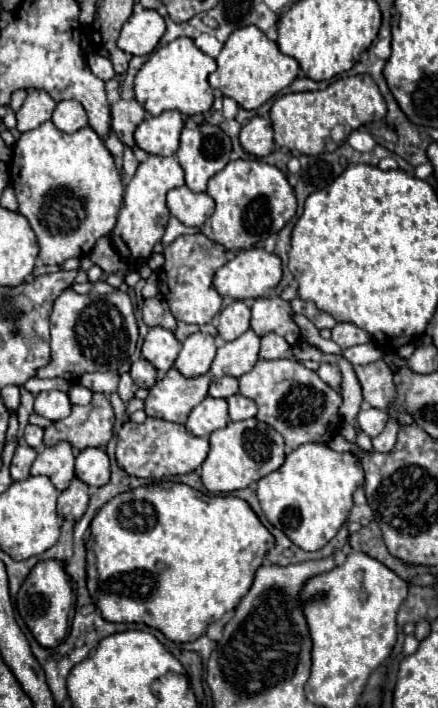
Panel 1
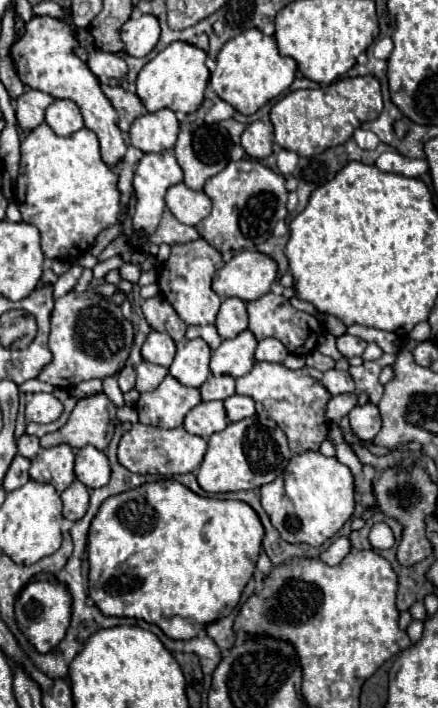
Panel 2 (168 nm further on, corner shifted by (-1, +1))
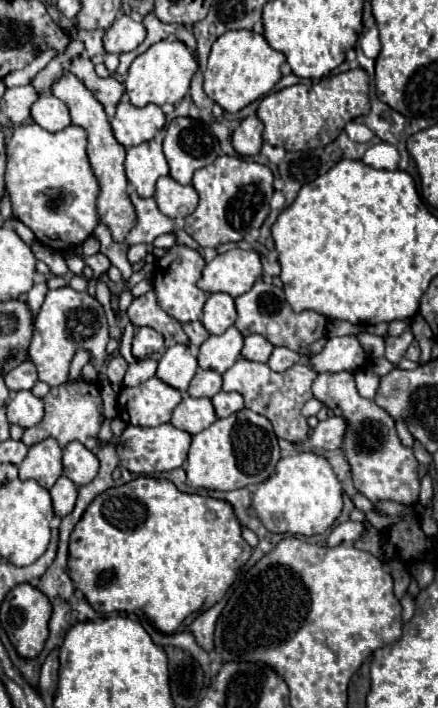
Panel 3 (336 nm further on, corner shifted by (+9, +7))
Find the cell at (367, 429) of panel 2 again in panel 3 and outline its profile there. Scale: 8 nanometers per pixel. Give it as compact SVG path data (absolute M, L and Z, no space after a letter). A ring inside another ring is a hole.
M329 417L325 421L319 421L315 431L301 443L297 443L299 451L309 449L339 449L345 441L347 433L347 421L343 417Z

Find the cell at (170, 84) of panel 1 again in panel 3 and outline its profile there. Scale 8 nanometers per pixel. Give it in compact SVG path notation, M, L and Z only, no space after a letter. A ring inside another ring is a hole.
M163 39L155 45L151 45L145 53L141 53L129 67L129 75L125 81L127 95L135 107L145 107L149 103L165 105L165 103L177 103L189 93L189 83L197 71L197 61L189 47L181 41Z

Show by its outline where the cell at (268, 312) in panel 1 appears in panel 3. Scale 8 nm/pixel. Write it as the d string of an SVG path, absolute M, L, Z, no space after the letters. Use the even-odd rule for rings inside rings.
M259 279L251 291L239 295L235 299L235 307L237 307L237 321L235 327L247 337L251 333L259 333L263 335L267 341L271 341L277 347L287 347L291 351L297 353L305 353L307 347L317 341L319 337L325 335L327 329L327 317L321 313L313 313L313 311L301 311L295 313L293 307L285 301L283 289L275 287L273 283L265 283L263 279Z

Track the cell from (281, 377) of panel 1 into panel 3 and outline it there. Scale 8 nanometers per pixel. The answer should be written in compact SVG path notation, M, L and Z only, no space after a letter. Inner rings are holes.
M239 357L237 363L223 373L223 391L241 393L245 399L245 407L259 415L265 415L273 423L275 435L279 439L287 439L295 443L295 441L305 441L305 437L309 437L309 425L307 419L301 417L301 409L313 397L311 383L315 377L317 373L301 363L289 367L283 373L277 373L271 371L267 363L257 363Z

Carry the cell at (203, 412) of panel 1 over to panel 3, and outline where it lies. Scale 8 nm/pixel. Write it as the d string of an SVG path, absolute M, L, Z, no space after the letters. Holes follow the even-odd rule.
M185 393L183 401L173 411L171 423L177 429L183 429L183 431L195 435L195 433L207 429L209 425L213 425L215 419L217 419L217 415L215 415L211 399L195 399Z

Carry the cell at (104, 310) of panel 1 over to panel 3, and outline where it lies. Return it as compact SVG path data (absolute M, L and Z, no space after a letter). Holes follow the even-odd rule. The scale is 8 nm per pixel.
M61 287L47 293L45 303L41 305L35 317L35 331L29 347L29 359L37 367L39 381L45 381L49 387L57 387L67 381L71 359L79 349L91 353L91 363L95 367L105 365L109 357L107 343L109 343L109 323L103 305L89 293L79 293L73 291L71 287Z

